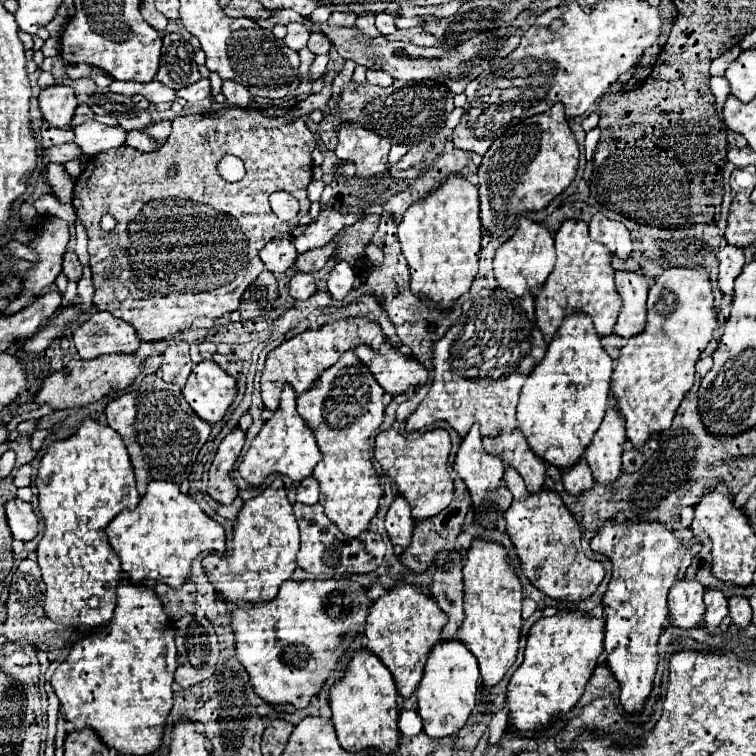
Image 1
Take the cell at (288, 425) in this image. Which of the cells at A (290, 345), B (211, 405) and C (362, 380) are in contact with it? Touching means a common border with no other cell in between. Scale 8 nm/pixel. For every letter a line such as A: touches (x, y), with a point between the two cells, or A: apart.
A: touches (290, 385)
B: apart
C: touches (313, 430)

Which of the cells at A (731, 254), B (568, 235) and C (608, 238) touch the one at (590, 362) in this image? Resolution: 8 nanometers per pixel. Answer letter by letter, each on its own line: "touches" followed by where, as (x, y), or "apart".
A: apart
B: touches (585, 314)
C: apart

